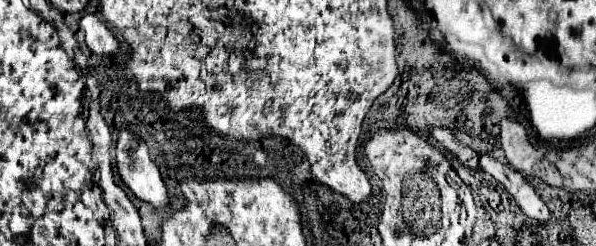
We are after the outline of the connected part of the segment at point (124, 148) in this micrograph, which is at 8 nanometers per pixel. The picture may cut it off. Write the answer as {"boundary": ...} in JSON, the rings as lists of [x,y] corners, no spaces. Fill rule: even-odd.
{"boundary":[[[121,131],[119,141],[117,141],[117,171],[121,175],[121,181],[131,189],[131,193],[137,199],[153,207],[171,205],[165,183],[161,179],[157,165],[149,157],[147,145],[129,131]],[[129,151],[133,151],[133,161],[135,161],[133,167],[127,157]]]}

